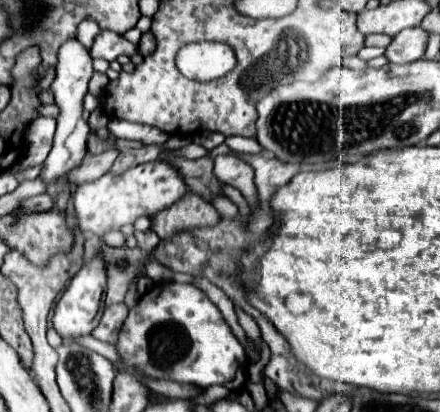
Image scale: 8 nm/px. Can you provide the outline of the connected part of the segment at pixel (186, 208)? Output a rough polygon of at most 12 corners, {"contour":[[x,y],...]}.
{"contour":[[190,192],[154,216],[162,240],[200,226],[216,226],[220,214]]}

